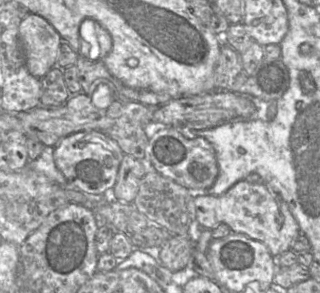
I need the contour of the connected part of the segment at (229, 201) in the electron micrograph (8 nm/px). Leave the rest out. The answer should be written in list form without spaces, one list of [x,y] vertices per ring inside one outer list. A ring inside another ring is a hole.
[[[241,180],[225,194],[214,196],[206,192],[194,192],[196,221],[205,229],[212,230],[219,224],[226,224],[232,232],[263,243],[273,257],[291,250],[292,243],[301,234],[298,223],[287,204],[276,199],[266,185]]]

